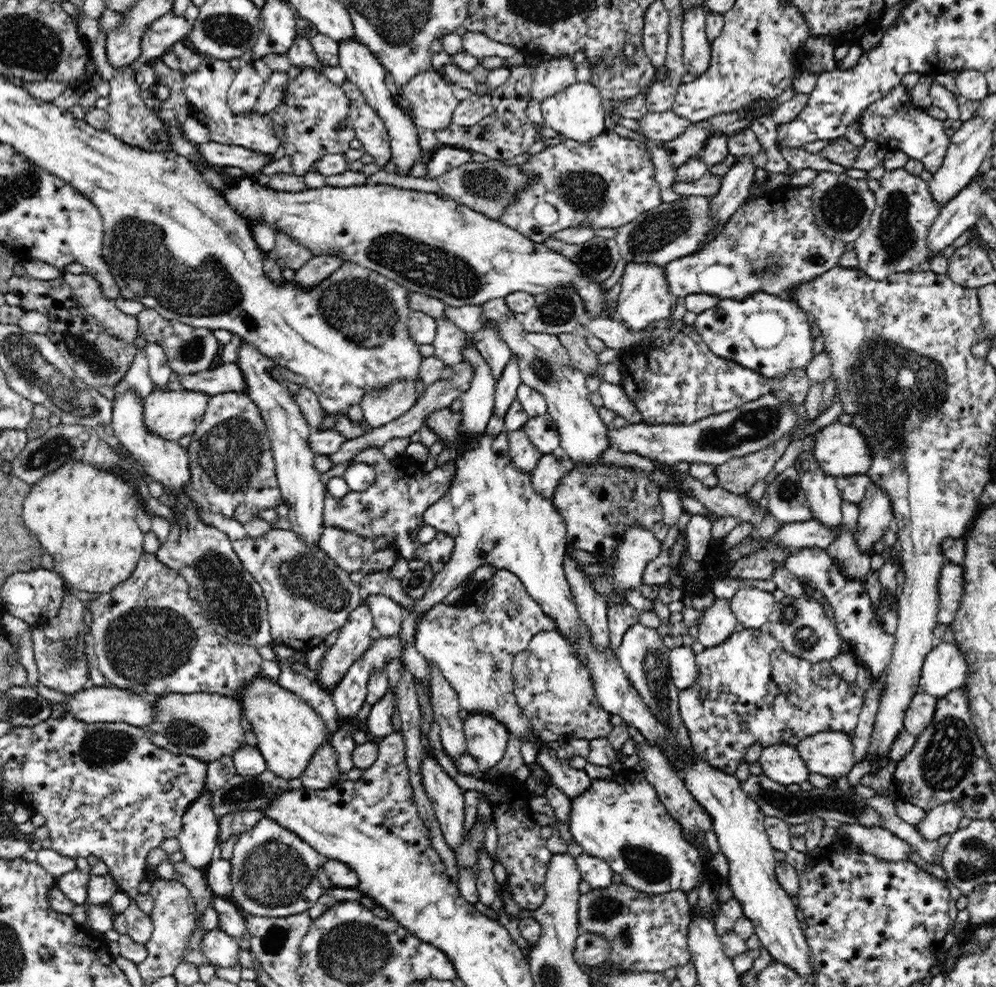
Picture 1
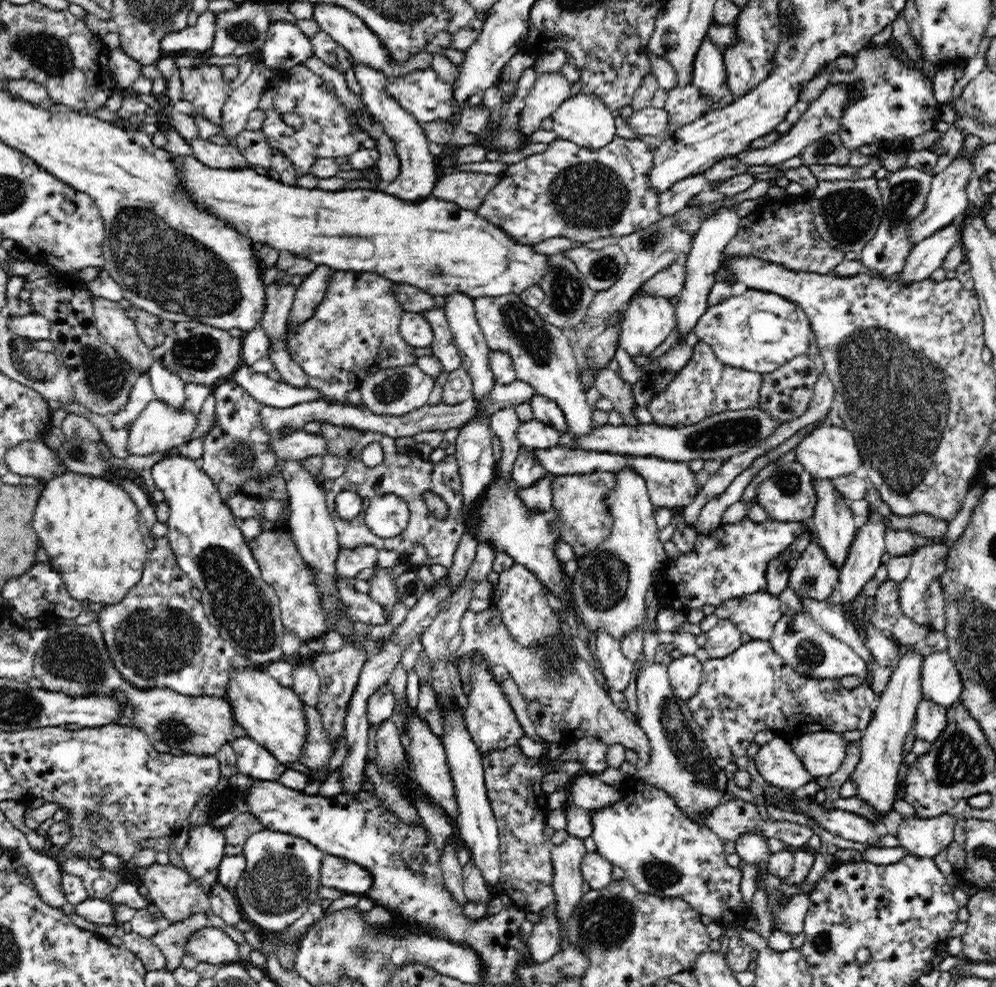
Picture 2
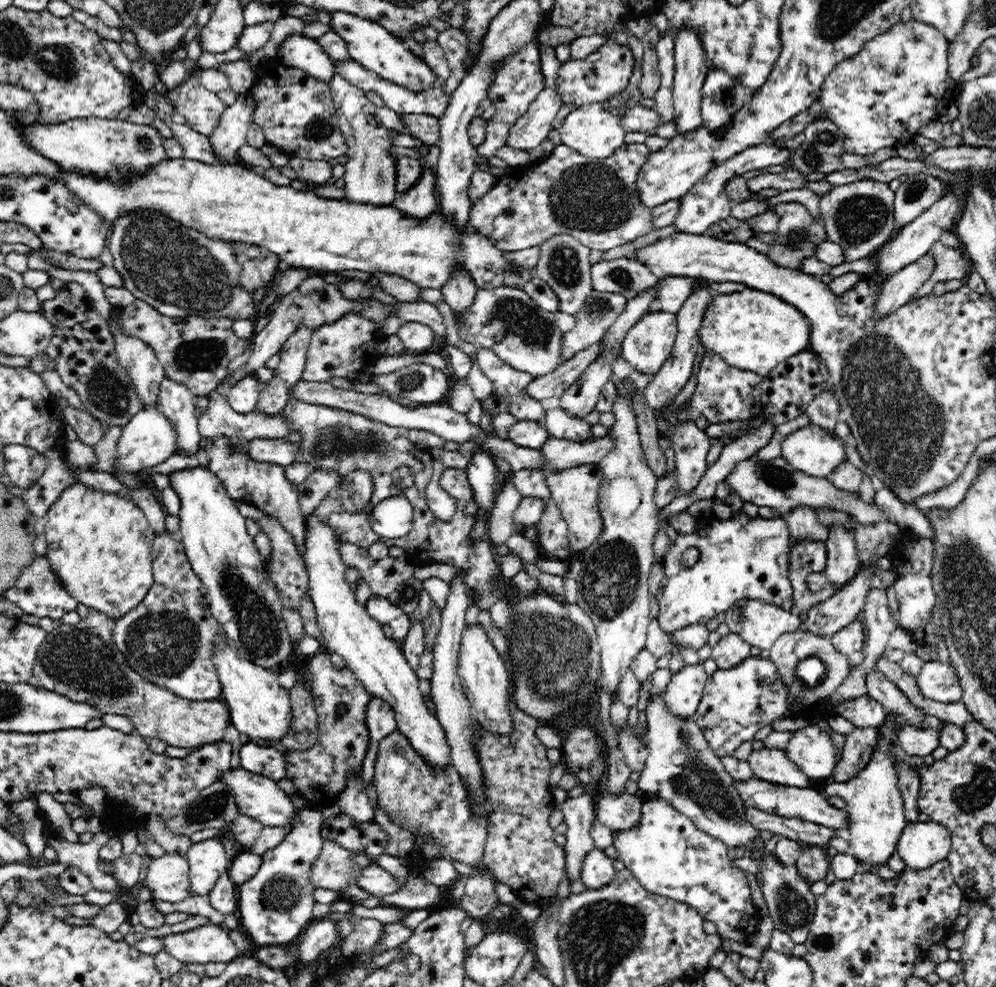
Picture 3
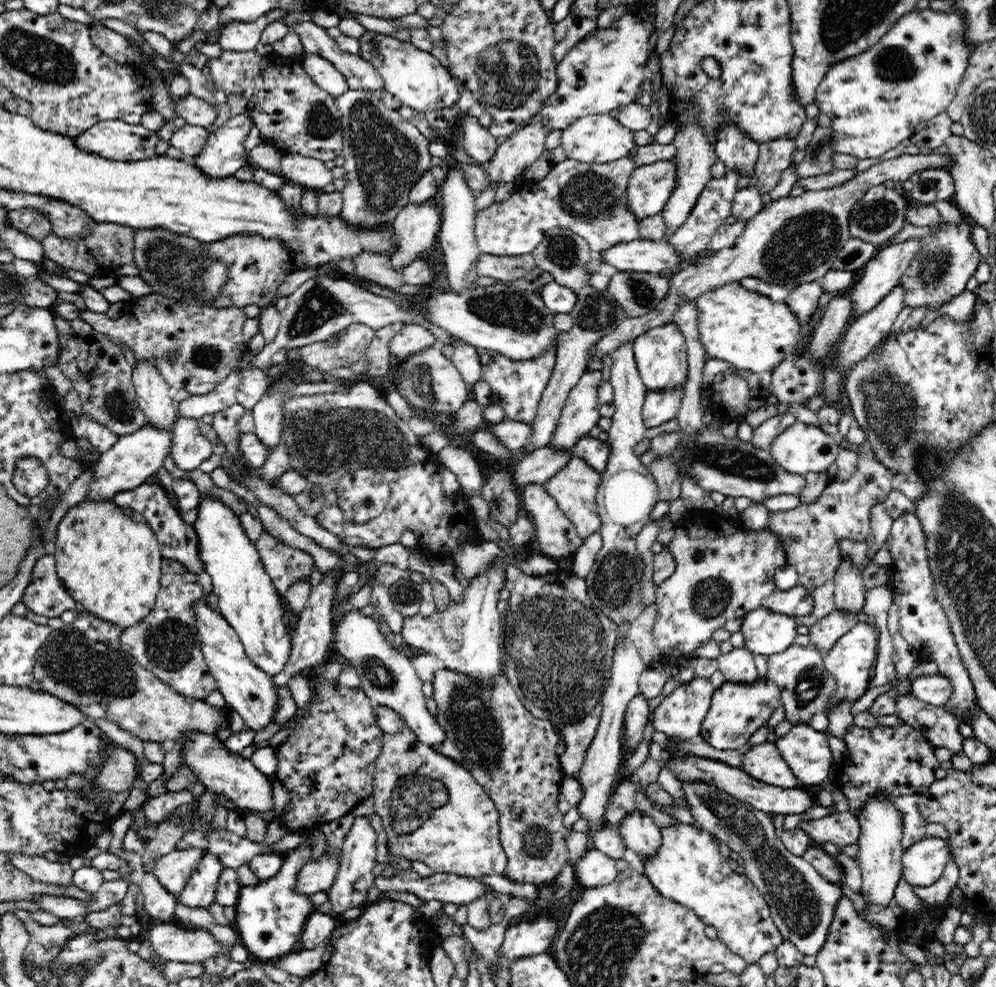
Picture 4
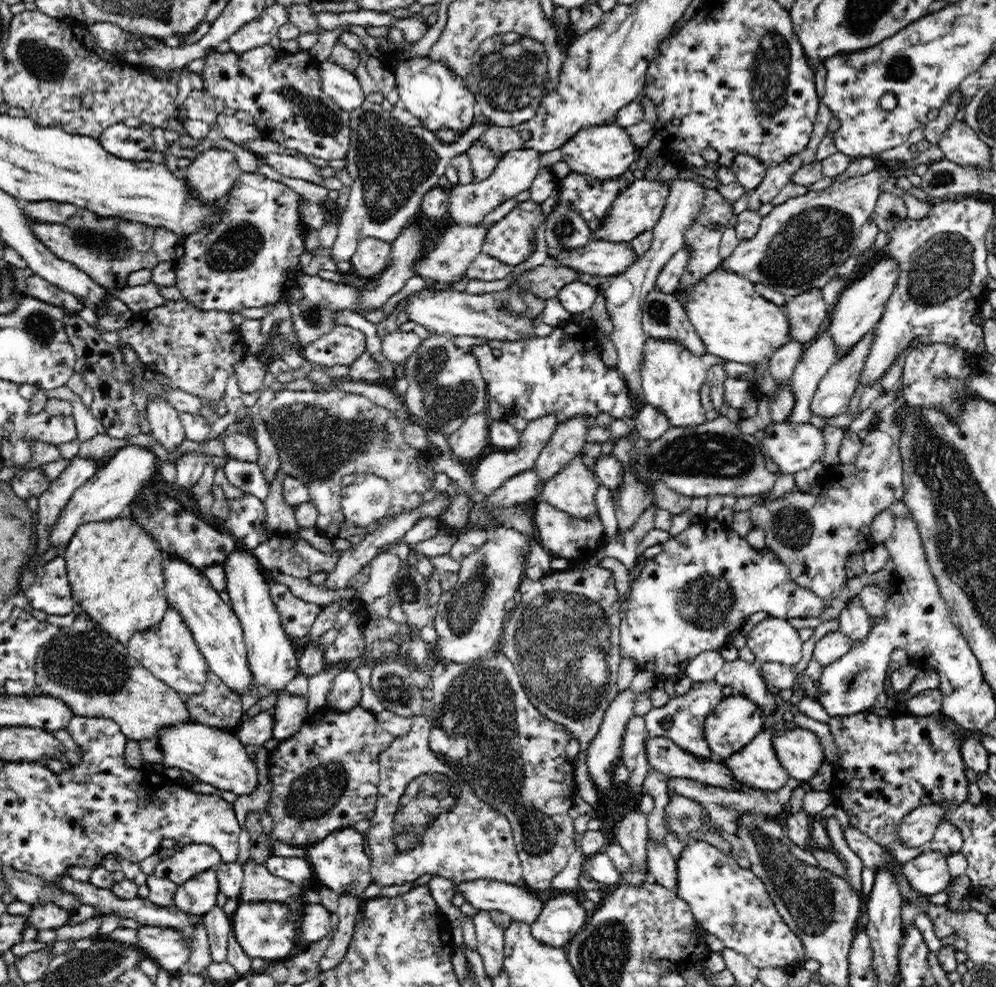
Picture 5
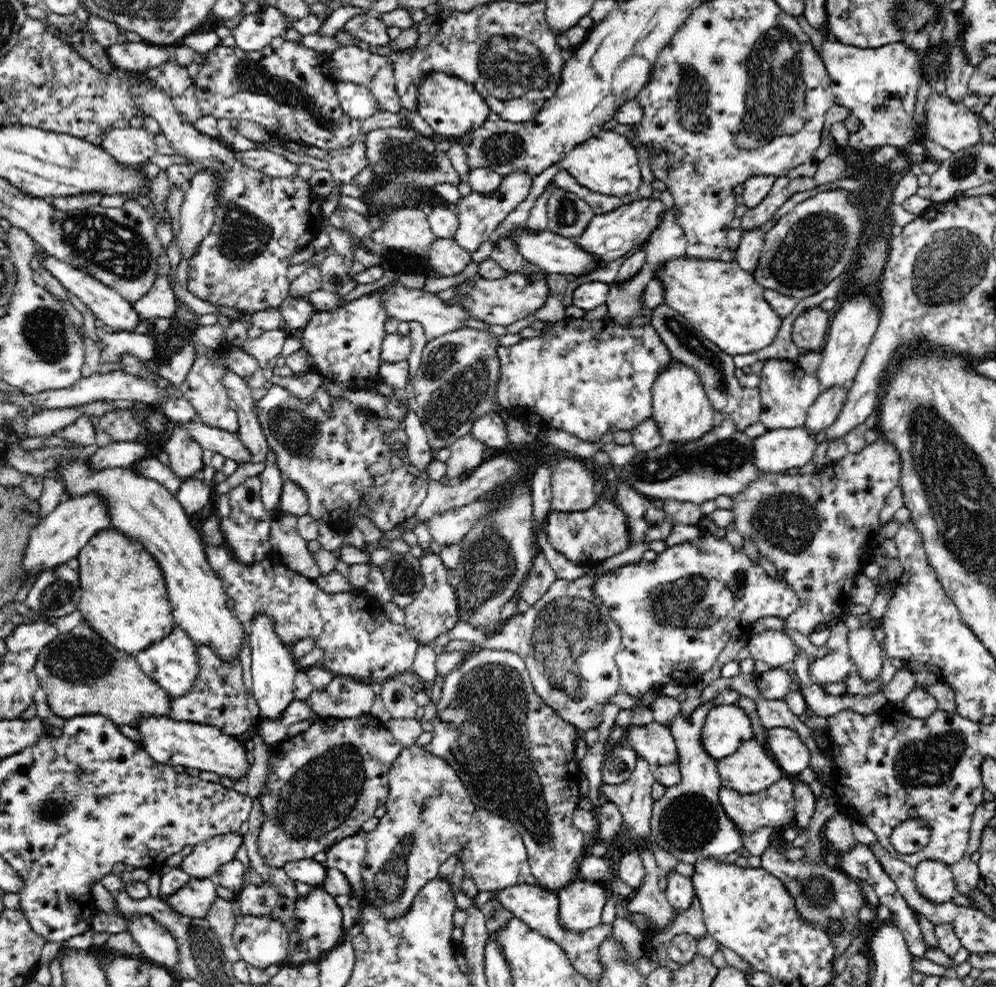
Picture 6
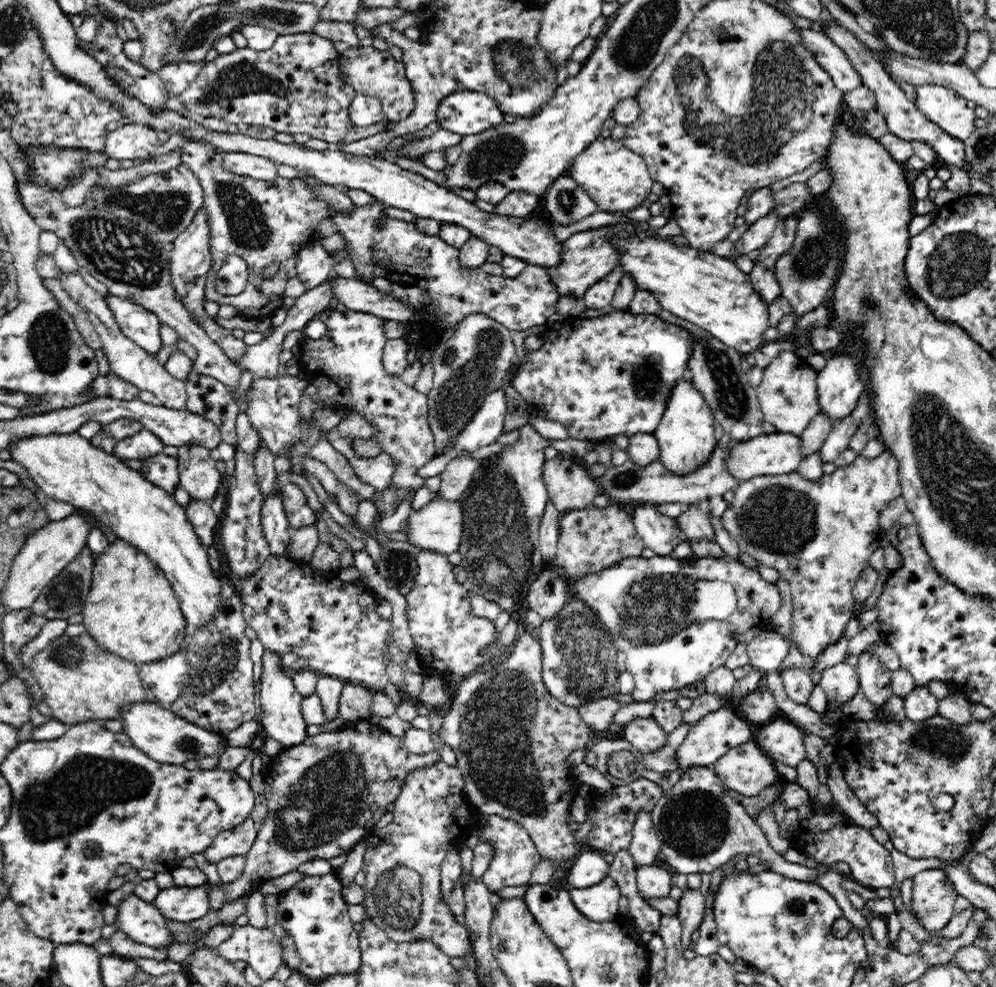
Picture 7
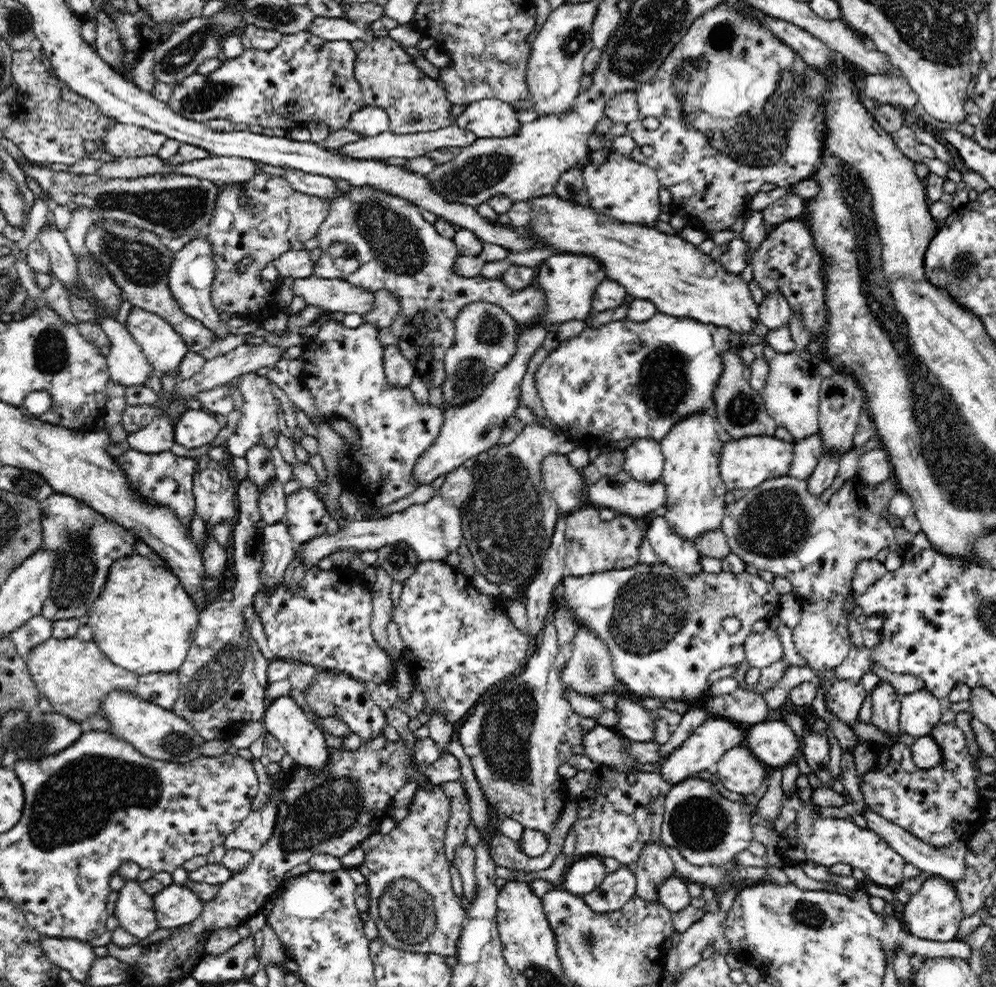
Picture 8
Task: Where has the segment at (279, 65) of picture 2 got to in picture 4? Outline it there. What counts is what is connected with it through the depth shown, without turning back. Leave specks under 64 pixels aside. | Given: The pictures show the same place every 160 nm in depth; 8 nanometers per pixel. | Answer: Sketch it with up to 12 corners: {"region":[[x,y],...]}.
{"region":[[304,51],[304,70],[335,100],[350,89],[326,58]]}

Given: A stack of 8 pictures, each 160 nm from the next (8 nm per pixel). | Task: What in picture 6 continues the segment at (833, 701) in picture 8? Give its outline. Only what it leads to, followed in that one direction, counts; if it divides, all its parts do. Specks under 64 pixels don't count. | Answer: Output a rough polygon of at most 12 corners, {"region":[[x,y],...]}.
{"region":[[835,650],[810,664],[810,676],[822,686],[845,681],[854,661]]}

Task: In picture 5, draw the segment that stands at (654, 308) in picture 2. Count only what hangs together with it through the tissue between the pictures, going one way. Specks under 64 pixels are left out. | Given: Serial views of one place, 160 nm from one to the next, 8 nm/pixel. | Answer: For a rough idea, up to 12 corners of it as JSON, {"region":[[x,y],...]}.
{"region":[[646,340],[645,403],[670,427],[704,424],[700,388],[711,366],[680,342]]}

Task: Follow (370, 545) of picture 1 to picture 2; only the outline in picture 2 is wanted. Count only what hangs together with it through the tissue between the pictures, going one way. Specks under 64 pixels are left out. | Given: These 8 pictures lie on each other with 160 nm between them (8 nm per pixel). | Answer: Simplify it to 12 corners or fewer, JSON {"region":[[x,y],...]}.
{"region":[[370,545],[338,549],[340,577],[352,578],[377,564],[379,549]]}

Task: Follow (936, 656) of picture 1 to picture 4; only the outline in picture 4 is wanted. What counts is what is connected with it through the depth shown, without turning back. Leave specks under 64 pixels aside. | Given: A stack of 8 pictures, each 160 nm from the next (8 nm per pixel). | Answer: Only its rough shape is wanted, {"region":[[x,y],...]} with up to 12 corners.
{"region":[[942,673],[912,681],[912,694],[921,702],[943,706],[953,687]]}

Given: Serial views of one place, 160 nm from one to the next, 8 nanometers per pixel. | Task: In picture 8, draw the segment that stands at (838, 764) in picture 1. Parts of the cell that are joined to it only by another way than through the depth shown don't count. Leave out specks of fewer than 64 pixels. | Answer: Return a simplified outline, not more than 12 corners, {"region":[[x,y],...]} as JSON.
{"region":[[783,720],[752,725],[743,745],[769,769],[801,750]]}

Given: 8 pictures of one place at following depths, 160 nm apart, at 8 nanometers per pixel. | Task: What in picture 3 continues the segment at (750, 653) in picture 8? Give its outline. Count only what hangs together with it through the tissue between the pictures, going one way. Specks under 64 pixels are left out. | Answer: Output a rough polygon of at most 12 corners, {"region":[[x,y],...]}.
{"region":[[740,599],[725,623],[750,646],[768,652],[802,623],[792,610]]}

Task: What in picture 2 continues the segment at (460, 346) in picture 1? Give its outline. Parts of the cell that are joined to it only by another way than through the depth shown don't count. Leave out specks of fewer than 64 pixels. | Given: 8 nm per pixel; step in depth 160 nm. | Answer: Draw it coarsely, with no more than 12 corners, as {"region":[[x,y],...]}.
{"region":[[443,308],[422,312],[432,325],[432,355],[452,372],[461,366]]}

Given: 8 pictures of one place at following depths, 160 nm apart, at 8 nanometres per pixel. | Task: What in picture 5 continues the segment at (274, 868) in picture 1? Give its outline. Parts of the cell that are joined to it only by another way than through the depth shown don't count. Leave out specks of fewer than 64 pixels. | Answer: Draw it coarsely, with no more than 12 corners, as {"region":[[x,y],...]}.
{"region":[[239,901],[230,916],[251,959],[288,959],[296,920],[286,903]]}

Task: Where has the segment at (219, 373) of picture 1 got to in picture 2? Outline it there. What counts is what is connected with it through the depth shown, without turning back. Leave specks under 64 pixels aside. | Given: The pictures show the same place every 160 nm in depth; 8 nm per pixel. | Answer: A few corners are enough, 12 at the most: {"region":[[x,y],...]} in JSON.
{"region":[[238,365],[228,380],[274,408],[333,402],[308,384],[296,388]]}

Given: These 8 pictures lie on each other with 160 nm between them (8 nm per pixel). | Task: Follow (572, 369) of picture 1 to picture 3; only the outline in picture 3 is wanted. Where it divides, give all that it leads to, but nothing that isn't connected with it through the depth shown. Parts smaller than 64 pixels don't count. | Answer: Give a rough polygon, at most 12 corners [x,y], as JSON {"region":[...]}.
{"region":[[479,289],[457,333],[538,378],[563,363],[554,313]]}

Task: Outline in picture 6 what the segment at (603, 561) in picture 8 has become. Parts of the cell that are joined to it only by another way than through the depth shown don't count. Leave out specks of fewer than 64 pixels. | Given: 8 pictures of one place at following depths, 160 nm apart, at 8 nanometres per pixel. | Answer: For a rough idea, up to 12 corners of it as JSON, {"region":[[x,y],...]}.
{"region":[[599,499],[550,511],[542,529],[568,560],[598,566],[630,548],[626,513]]}

